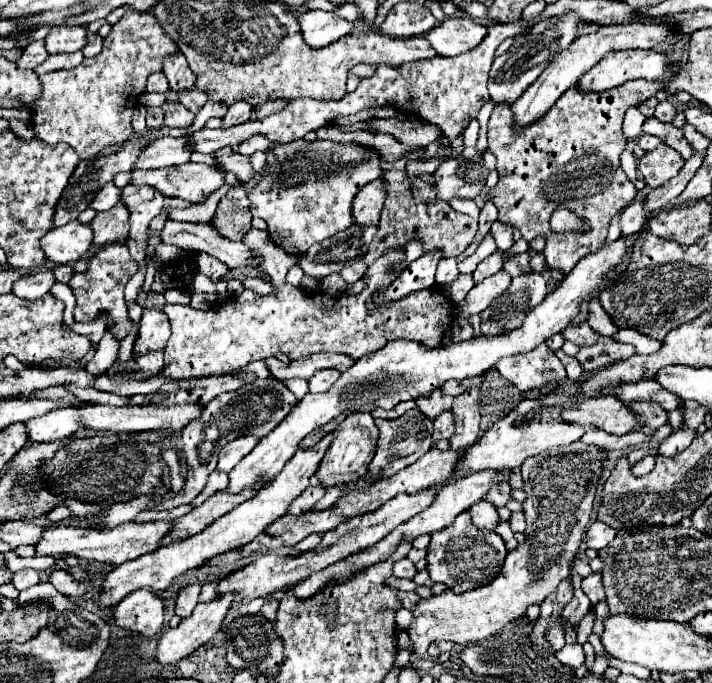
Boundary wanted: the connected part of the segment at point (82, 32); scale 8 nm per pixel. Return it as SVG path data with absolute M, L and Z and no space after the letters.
M56 26L50 30L46 36L46 50L50 54L60 54L60 52L78 52L84 48L88 36L88 28L82 26Z

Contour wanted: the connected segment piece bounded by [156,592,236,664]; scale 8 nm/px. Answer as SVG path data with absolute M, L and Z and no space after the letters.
M228 592L226 596L218 596L212 602L198 604L192 616L184 618L176 628L166 630L156 648L156 660L162 664L176 664L198 646L214 638L232 608L234 596L236 592Z

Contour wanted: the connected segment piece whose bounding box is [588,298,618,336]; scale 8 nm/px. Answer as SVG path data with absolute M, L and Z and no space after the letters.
M596 298L590 300L588 324L590 324L600 336L614 336L614 334L618 332L618 328L614 328L614 322L610 320L610 316L606 316L604 308L600 306L600 302L598 302Z

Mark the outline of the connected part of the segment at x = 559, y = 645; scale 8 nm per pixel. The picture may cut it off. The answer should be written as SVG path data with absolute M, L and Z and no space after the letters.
M548 628L546 640L552 644L554 650L562 650L564 648L564 628Z

